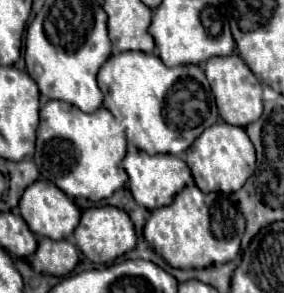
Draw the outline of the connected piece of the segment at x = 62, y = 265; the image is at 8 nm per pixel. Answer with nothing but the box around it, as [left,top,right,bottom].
[31,239,79,275]

